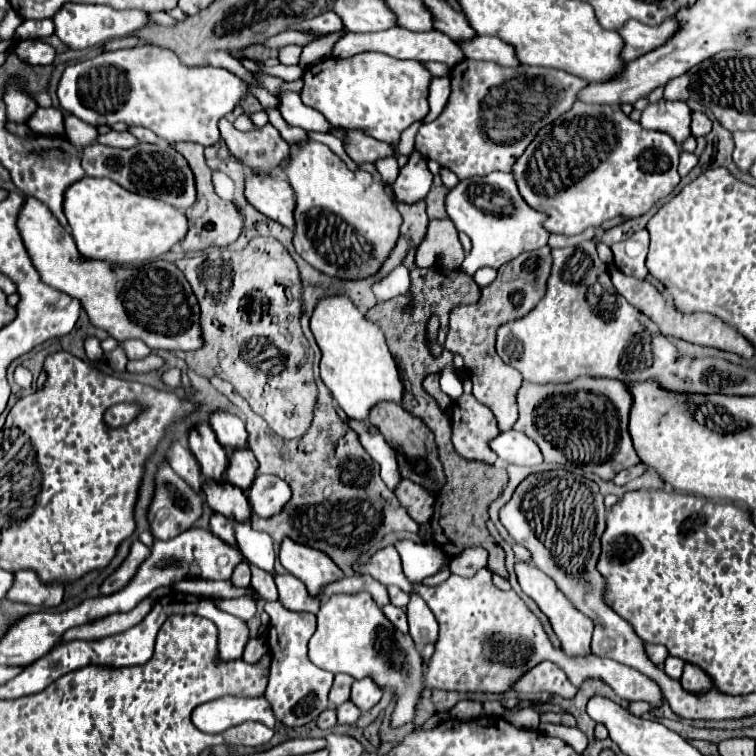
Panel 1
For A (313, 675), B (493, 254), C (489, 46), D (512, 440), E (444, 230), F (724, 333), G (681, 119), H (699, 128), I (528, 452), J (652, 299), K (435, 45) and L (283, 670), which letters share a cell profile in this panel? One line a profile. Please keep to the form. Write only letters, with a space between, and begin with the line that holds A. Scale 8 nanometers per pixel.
A L
B
C
D I
E
F J
G
H
K

